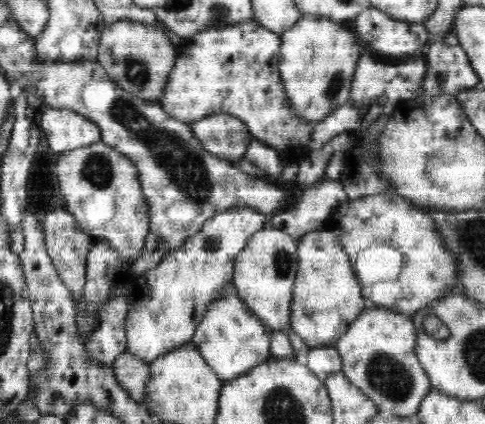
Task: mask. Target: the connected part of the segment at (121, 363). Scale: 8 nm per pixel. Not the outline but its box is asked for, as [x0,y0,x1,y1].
[112,352,149,403]

